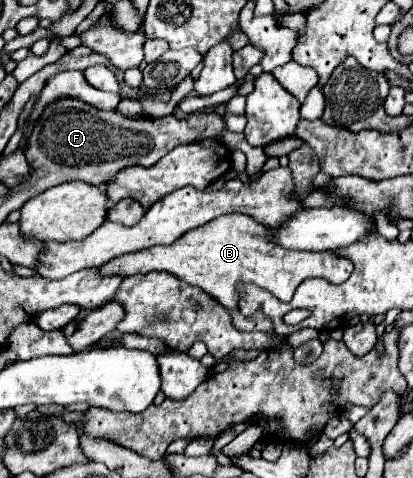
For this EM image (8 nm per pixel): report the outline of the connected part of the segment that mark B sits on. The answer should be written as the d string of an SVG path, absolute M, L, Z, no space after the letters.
M221 216L217 220L211 220L209 224L201 228L193 228L191 232L185 232L179 240L175 240L169 246L153 246L149 250L141 250L137 254L125 254L119 256L99 268L101 276L133 276L133 274L147 274L147 272L169 272L177 276L179 280L199 286L207 294L219 300L233 315L232 323L240 331L261 331L270 336L275 336L272 323L267 317L254 317L246 319L240 317L237 307L237 282L251 282L251 284L263 284L265 276L265 290L269 290L274 296L283 302L289 302L294 295L297 286L311 276L323 276L329 282L345 282L349 274L353 272L353 264L345 258L337 258L333 252L289 252L285 248L277 248L277 244L269 244L265 240L265 228L263 224L257 224L255 220L249 220L249 216Z

